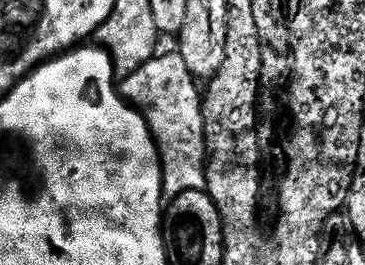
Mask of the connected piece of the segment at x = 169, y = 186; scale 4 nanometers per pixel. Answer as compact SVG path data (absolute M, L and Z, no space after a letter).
M177 52L160 53L150 58L137 72L126 75L118 83L117 89L126 102L131 103L151 129L155 147L159 149L159 163L163 169L163 196L170 200L181 196L181 192L206 190L207 188L207 138L203 134L203 100L197 79L189 72L185 60Z

